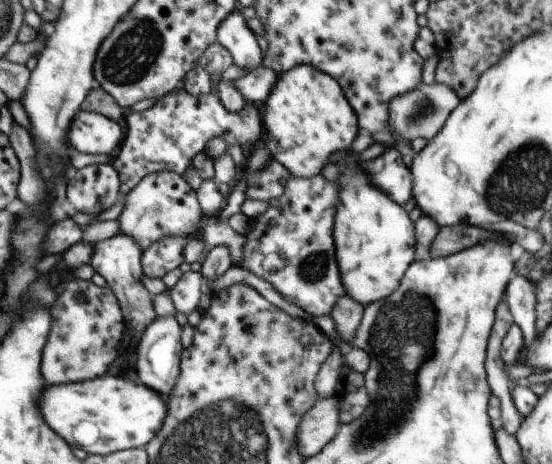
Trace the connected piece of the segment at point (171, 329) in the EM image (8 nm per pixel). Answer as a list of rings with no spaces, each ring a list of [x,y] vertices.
[[[156,317],[148,327],[146,335],[140,343],[140,355],[138,355],[137,374],[138,379],[146,384],[146,387],[158,391],[168,401],[170,392],[174,391],[174,385],[181,377],[182,343],[180,342],[181,326],[176,317]]]

